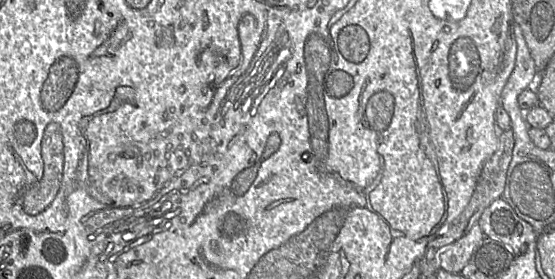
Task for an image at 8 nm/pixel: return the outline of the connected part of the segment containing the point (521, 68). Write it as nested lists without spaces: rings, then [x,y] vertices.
[[[514,23],[513,30],[517,44],[515,66],[502,90],[500,98],[500,105],[508,115],[510,115],[510,111],[515,110],[515,107],[520,112],[519,94],[529,87],[536,87],[538,77],[535,62],[530,54],[521,27]]]

